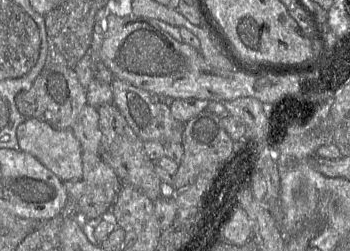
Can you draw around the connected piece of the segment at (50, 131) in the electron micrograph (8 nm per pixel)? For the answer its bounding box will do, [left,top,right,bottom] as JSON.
[16,118,83,181]

